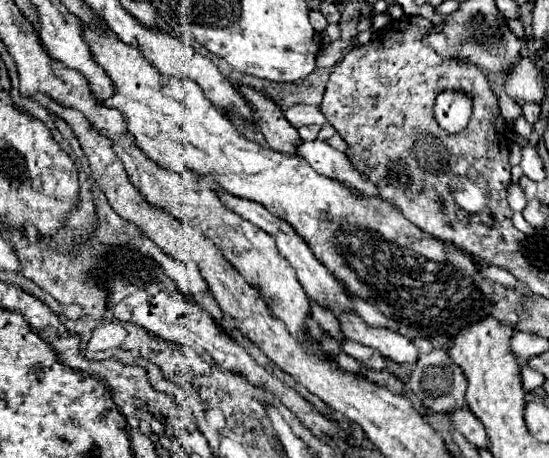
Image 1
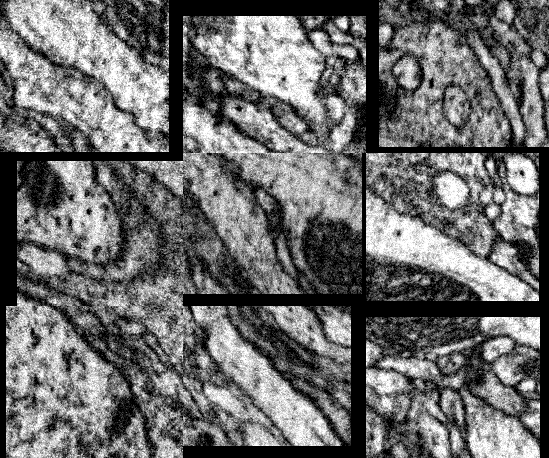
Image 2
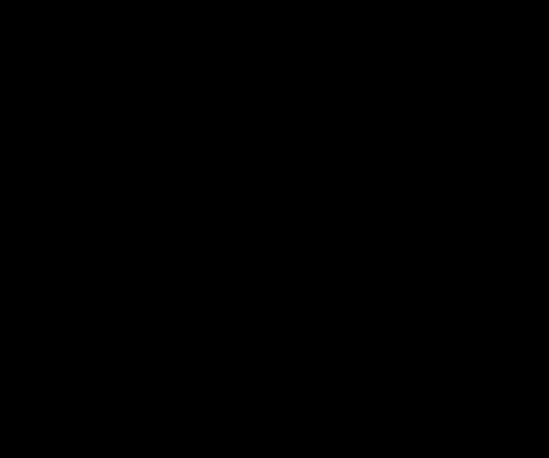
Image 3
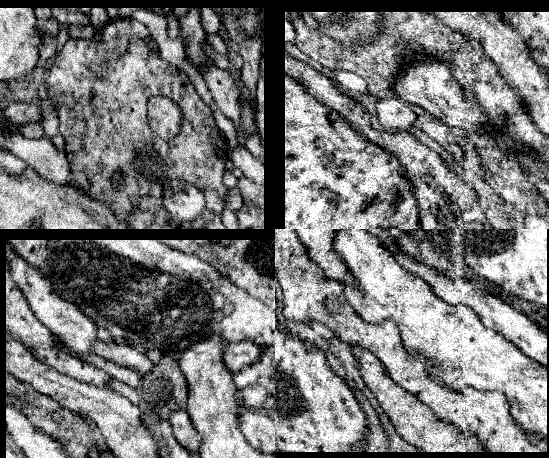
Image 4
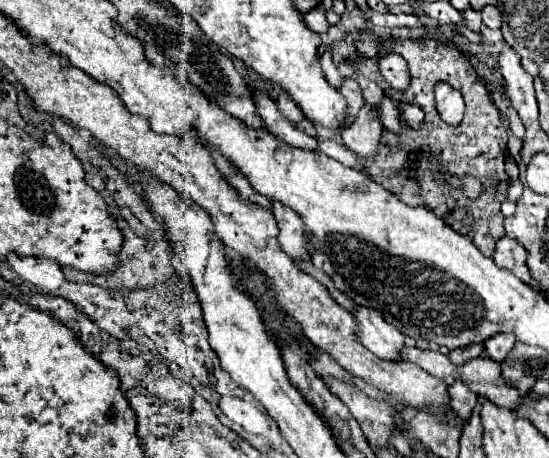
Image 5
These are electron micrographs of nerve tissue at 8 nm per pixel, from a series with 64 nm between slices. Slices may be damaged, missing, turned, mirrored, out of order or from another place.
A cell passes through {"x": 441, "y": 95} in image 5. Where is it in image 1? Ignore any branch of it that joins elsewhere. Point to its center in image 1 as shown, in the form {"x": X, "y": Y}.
{"x": 452, "y": 111}

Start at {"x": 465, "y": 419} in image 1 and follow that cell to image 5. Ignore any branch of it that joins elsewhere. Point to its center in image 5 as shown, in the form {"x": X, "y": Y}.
{"x": 463, "y": 401}

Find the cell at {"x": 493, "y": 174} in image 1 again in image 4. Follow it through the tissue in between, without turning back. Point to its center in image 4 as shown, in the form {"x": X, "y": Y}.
{"x": 101, "y": 88}

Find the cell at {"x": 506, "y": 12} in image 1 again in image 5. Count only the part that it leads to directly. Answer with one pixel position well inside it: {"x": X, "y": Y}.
{"x": 492, "y": 19}

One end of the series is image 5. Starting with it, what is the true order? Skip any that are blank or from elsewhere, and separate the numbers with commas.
5, 2, 4, 1

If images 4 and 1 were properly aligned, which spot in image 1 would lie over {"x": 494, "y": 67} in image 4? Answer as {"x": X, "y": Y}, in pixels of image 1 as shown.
{"x": 204, "y": 276}

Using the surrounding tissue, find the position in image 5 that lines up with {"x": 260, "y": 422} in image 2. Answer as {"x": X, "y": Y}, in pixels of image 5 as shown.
{"x": 271, "y": 433}

